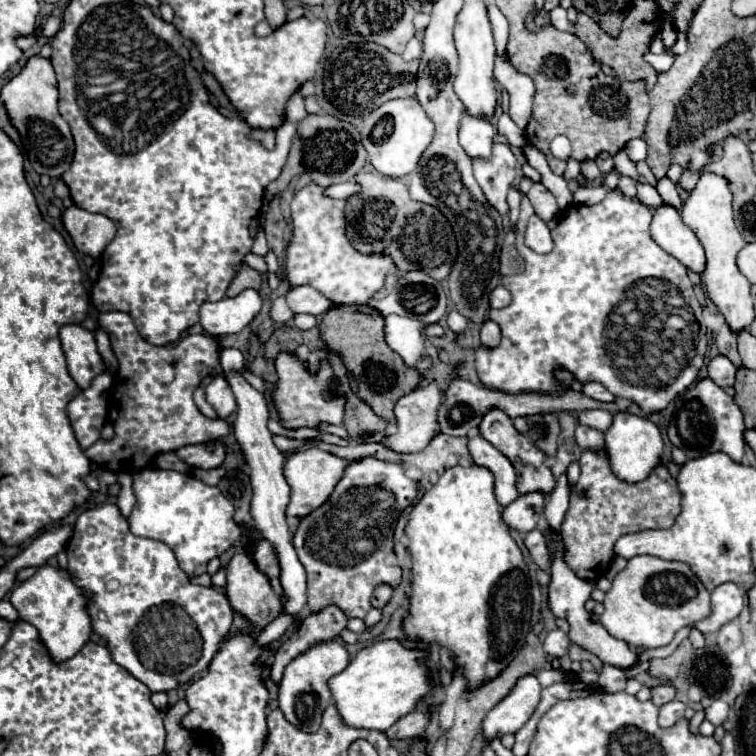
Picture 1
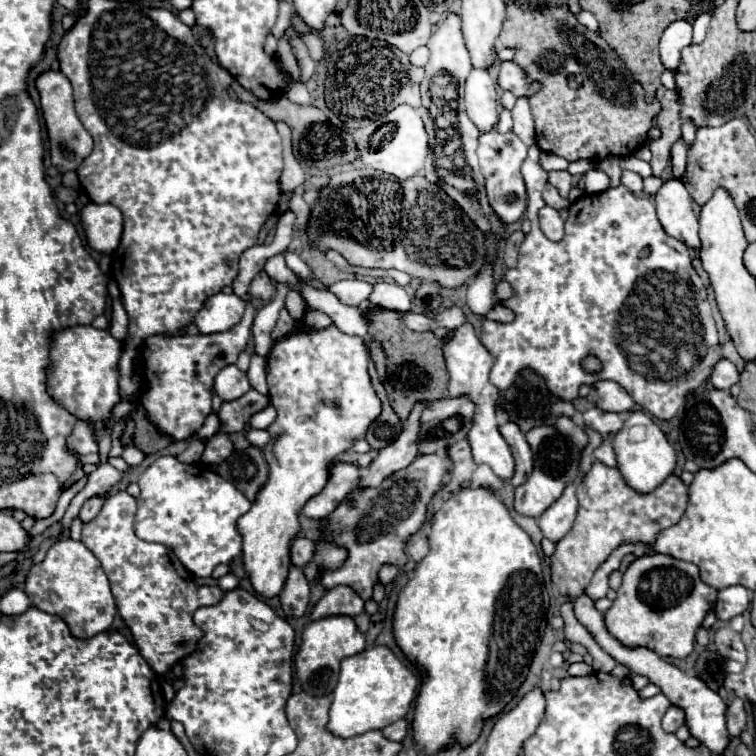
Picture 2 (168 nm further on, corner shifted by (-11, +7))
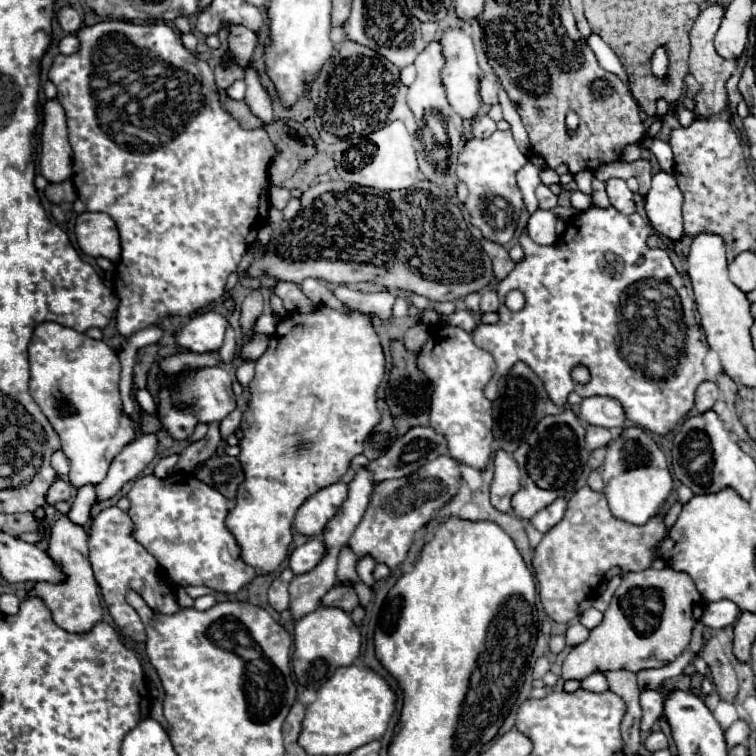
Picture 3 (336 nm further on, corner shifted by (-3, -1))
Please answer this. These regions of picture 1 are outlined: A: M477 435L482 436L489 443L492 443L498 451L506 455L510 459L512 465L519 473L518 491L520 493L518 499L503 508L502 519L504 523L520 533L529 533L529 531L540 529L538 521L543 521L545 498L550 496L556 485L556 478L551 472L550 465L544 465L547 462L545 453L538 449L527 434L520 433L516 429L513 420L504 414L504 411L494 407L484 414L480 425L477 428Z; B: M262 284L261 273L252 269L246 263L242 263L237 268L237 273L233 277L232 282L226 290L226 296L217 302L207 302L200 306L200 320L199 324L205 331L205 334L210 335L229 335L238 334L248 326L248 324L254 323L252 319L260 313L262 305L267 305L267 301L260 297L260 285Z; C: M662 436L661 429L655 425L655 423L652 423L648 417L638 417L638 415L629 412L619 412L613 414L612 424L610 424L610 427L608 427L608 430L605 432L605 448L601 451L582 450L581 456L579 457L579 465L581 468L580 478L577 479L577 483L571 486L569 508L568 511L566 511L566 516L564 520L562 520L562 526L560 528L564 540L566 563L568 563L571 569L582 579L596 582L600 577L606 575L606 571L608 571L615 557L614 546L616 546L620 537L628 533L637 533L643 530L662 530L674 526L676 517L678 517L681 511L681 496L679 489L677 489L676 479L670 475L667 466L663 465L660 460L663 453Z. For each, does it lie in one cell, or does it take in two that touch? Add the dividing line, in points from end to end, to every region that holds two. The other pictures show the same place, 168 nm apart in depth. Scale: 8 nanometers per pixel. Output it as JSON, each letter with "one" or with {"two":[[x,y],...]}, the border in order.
{"A":{"two":[[520,495],[538,491],[545,497]]},"B":{"two":[[258,290],[249,287],[234,296],[226,296]]},"C":{"two":[[604,448],[611,470],[627,482],[638,482],[660,463]]}}

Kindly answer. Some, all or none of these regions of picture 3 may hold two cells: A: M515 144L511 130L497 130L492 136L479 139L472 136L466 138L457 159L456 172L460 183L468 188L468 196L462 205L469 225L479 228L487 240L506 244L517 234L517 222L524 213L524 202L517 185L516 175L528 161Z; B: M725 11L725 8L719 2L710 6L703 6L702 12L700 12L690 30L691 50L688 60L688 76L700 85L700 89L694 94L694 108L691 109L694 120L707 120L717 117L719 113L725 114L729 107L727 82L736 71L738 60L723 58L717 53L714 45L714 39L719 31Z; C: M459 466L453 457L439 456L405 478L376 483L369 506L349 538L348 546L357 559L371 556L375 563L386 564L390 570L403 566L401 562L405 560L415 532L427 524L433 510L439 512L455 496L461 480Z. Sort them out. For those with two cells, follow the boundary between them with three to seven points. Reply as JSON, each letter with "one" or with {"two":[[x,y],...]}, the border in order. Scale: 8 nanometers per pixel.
{"A":"one","B":"one","C":"one"}

